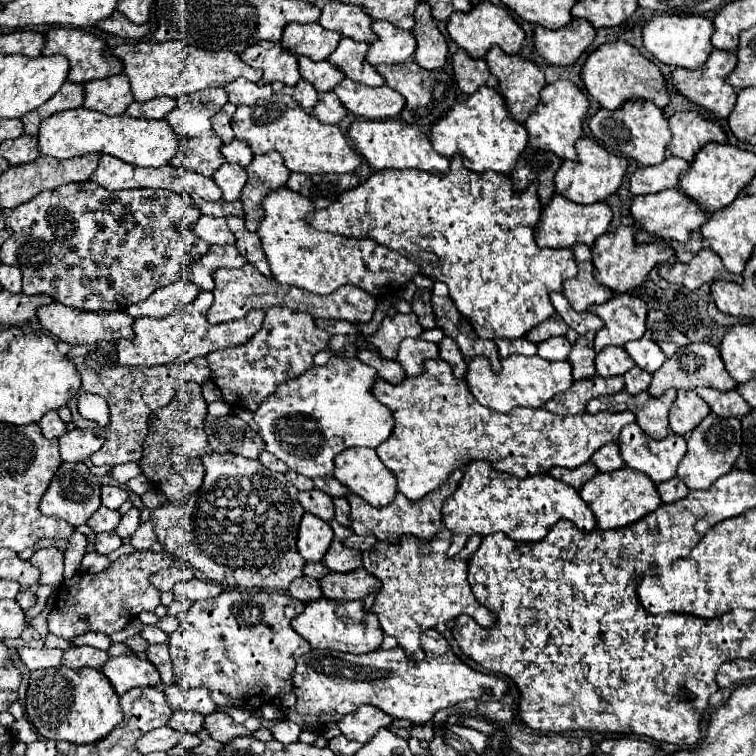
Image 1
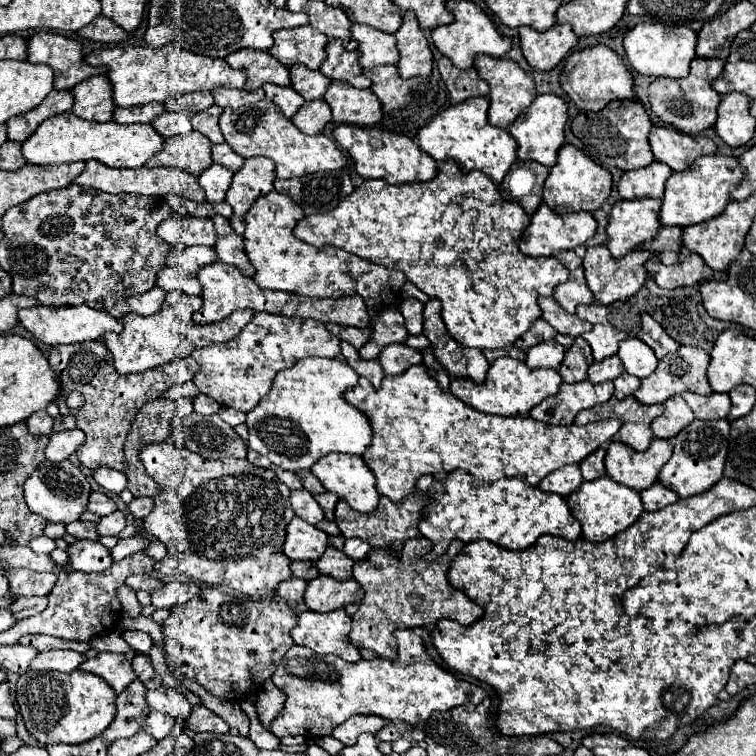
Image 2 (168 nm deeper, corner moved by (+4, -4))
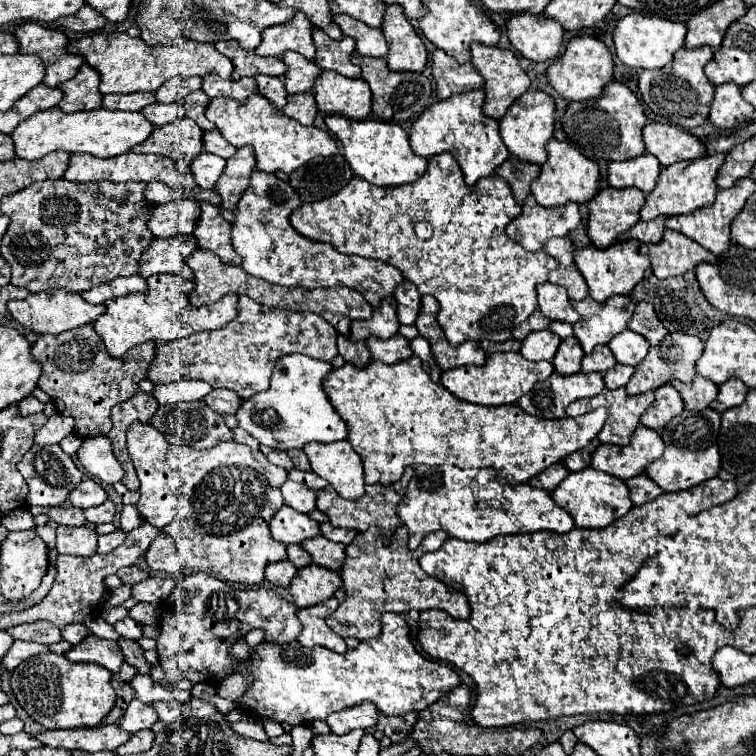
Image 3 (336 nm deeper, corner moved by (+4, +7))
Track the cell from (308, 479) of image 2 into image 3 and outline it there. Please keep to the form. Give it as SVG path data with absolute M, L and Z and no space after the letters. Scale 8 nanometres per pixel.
M290 450L290 452L288 452L288 456L292 458L294 468L304 470L304 472L308 472L308 470L310 470L310 462L308 462L308 458L306 458L304 450Z

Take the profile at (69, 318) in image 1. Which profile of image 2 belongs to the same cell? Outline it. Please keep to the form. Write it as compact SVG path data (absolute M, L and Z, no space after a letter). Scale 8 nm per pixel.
M38 305L32 309L22 309L18 313L20 323L42 343L46 345L62 345L62 343L82 343L82 341L98 341L104 333L122 331L124 325L114 319L112 315L106 315L106 311L94 311L86 305L82 307L46 307Z

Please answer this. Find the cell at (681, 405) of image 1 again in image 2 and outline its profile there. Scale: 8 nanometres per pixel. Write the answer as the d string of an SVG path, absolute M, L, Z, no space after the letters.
M680 395L670 397L664 405L664 413L652 421L652 433L660 439L672 439L690 421L694 421L694 413L690 411L690 407L686 407L686 401Z

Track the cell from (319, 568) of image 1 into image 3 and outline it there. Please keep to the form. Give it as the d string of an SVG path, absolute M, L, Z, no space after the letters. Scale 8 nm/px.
M290 544L286 550L288 550L288 560L290 560L296 568L304 568L306 564L312 562L310 556L308 556L308 552L306 552L302 546L298 546L298 544Z

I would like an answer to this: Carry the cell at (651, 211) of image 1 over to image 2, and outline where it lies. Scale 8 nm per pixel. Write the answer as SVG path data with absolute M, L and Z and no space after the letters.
M658 199L618 201L610 211L610 223L606 227L606 245L610 253L614 257L624 257L638 245L652 241L660 227L658 213Z

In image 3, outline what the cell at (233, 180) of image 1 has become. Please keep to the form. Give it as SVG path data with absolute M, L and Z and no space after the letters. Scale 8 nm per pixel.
M202 152L198 158L192 160L190 172L200 188L214 188L224 166L226 166L226 160L222 160L220 156Z

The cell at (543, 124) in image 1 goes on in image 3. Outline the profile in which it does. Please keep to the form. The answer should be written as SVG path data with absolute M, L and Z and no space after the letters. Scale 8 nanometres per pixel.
M524 92L514 104L508 108L508 112L500 120L500 136L512 156L516 156L522 162L532 164L544 164L546 162L546 142L552 138L554 132L554 100L544 92Z

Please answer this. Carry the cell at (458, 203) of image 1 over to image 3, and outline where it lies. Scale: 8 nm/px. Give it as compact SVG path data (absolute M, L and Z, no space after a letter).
M444 152L432 156L426 174L412 184L404 184L402 188L378 188L362 178L352 178L338 194L318 202L306 202L294 210L290 224L296 232L314 242L332 244L340 254L374 258L398 268L422 296L430 294L440 302L436 322L444 330L450 346L458 346L464 340L510 340L512 330L538 308L536 286L548 282L548 272L558 268L558 262L546 252L528 252L508 240L504 228L520 210L506 180L486 176L478 180L474 188L468 188L458 162Z

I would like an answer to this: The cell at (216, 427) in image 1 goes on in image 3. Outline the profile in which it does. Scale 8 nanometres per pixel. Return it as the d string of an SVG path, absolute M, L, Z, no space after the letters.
M202 400L200 402L180 402L174 406L160 406L152 416L152 426L158 432L162 432L170 444L186 444L194 450L206 450L206 448L216 446L218 442L232 440L232 432L224 424L224 418L218 412L206 408Z

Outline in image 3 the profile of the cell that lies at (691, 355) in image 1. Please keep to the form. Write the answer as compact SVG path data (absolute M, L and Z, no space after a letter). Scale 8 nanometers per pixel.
M670 332L658 346L652 346L648 356L636 366L630 382L626 384L626 392L630 396L634 396L634 394L648 392L648 390L656 390L656 388L668 384L674 378L678 378L682 382L688 382L690 378L696 376L694 368L696 368L696 360L700 358L702 350L704 350L704 344L702 344L700 338L682 334L682 332Z

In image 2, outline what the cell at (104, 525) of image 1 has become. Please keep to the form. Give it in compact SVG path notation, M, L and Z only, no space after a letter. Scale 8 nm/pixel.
M74 521L66 525L66 533L74 535L76 539L92 539L92 541L100 537L96 531L96 523L90 523L90 521Z

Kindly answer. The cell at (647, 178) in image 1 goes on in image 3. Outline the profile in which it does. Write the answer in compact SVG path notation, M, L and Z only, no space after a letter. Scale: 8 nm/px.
M642 154L624 162L608 164L608 184L612 188L638 188L644 194L652 192L656 178L660 174L660 164L650 154Z

